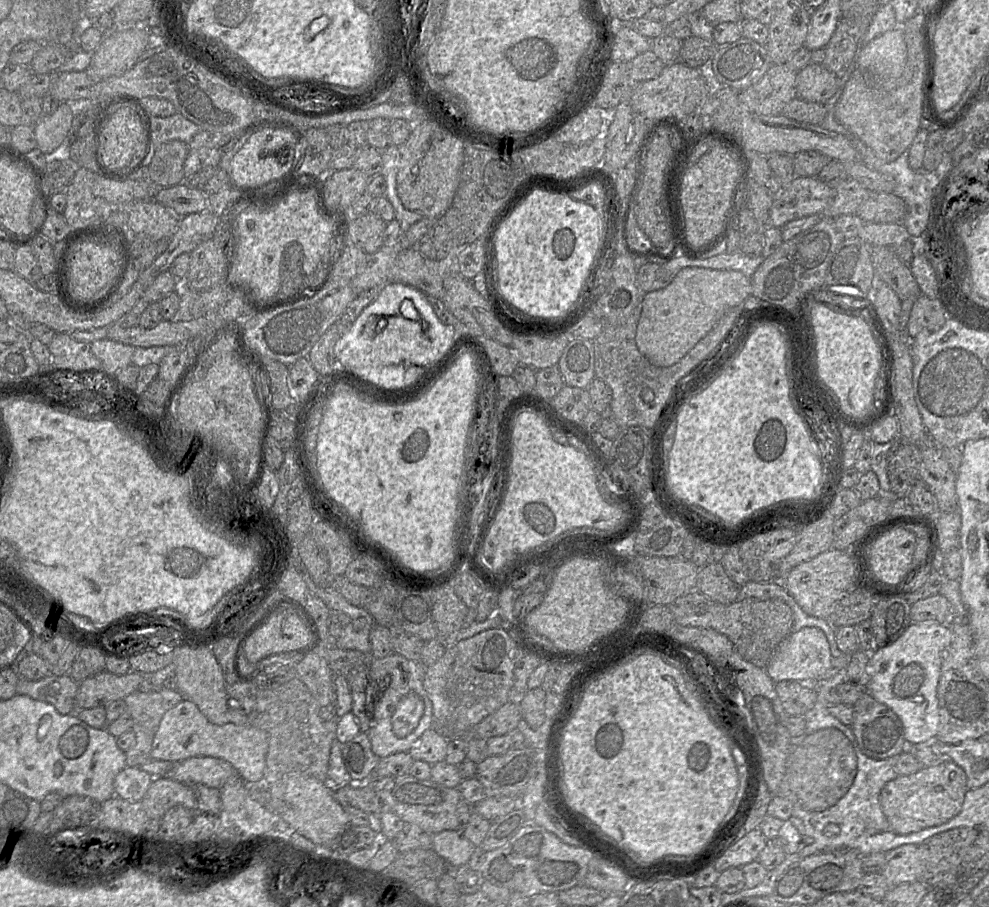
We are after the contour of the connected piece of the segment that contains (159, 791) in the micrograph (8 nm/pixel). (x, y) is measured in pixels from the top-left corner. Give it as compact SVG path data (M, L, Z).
M154 777L141 804L150 818L162 818L173 806L184 806L196 812L194 787L170 777Z

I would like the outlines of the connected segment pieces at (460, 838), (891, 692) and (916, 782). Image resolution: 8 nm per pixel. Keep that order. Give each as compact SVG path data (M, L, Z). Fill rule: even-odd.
M445 830L432 834L432 849L446 861L449 869L455 869L461 865L468 864L476 847L464 836L463 830Z
M912 623L894 642L870 652L869 683L865 691L900 717L909 746L930 744L936 740L939 727L937 688L942 652L949 646L951 637L948 625Z
M953 761L923 766L916 773L897 776L880 793L880 806L890 830L898 834L911 834L928 827L938 826L955 817L962 809L968 790L964 770Z

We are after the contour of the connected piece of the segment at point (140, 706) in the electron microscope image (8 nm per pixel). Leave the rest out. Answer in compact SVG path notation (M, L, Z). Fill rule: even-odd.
M175 688L135 691L124 699L135 734L133 746L125 751L127 767L140 767L151 759L153 739L164 714L182 699Z

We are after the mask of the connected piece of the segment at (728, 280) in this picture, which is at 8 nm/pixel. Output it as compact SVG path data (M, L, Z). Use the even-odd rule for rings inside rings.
M699 267L681 269L664 288L642 294L642 312L637 325L636 345L657 367L680 361L729 309L752 295L751 278L740 271Z

